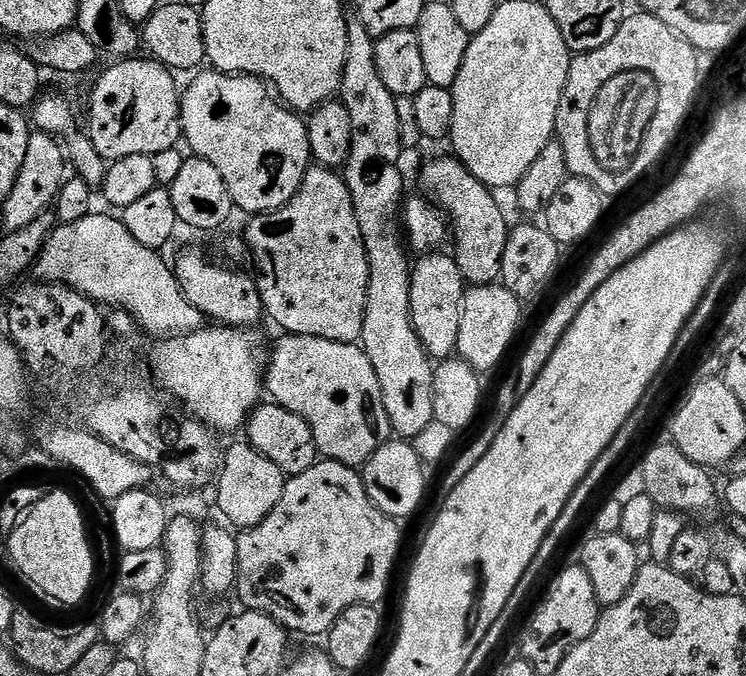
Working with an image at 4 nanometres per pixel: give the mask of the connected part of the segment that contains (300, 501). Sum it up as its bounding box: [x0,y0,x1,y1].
[234,458,400,637]

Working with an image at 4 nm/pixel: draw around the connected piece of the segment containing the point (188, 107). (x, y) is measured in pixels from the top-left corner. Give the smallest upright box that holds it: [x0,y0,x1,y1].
[180,71,313,214]

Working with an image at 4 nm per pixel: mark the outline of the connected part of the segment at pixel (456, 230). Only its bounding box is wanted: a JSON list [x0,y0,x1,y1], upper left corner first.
[420,156,510,286]

